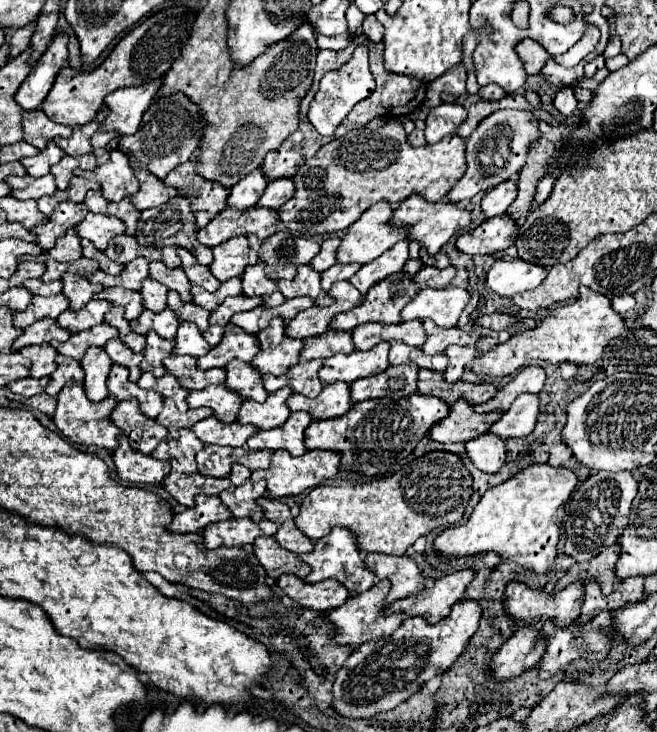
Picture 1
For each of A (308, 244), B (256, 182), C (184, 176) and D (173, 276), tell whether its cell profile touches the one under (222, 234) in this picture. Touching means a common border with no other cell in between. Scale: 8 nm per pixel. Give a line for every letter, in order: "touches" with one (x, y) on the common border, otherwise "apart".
A: touches (260, 238)
B: touches (241, 208)
C: touches (212, 218)
D: apart

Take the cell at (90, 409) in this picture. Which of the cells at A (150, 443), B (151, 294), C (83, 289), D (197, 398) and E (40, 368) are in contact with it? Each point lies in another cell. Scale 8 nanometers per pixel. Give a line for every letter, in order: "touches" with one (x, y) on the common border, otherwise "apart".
A: touches (113, 421)
B: apart
C: apart
D: apart
E: apart

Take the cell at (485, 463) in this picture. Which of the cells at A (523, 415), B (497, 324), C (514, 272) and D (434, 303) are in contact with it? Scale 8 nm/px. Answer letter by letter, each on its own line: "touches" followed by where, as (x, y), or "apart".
A: touches (497, 435)
B: apart
C: apart
D: apart

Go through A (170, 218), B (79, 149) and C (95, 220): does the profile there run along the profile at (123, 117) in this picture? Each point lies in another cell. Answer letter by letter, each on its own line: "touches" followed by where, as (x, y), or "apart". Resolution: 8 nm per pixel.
A: apart
B: touches (105, 117)
C: apart

